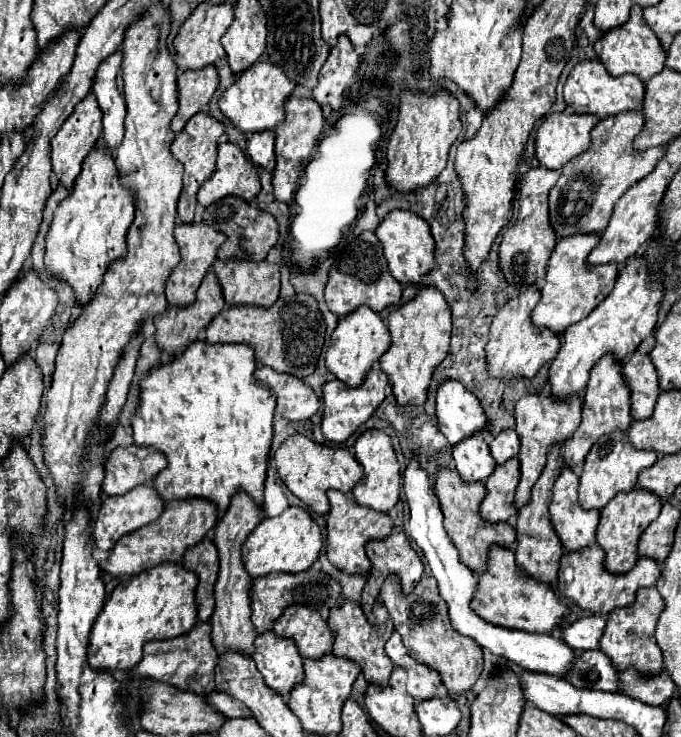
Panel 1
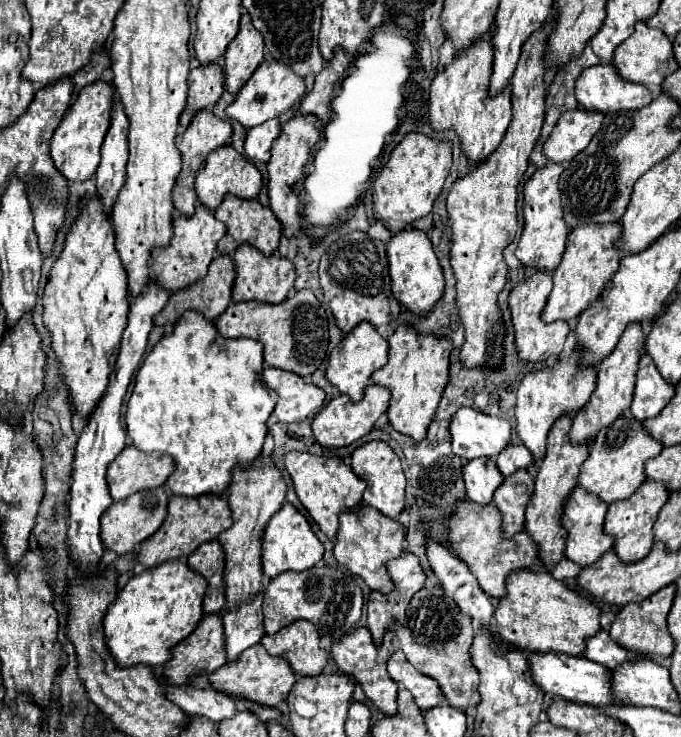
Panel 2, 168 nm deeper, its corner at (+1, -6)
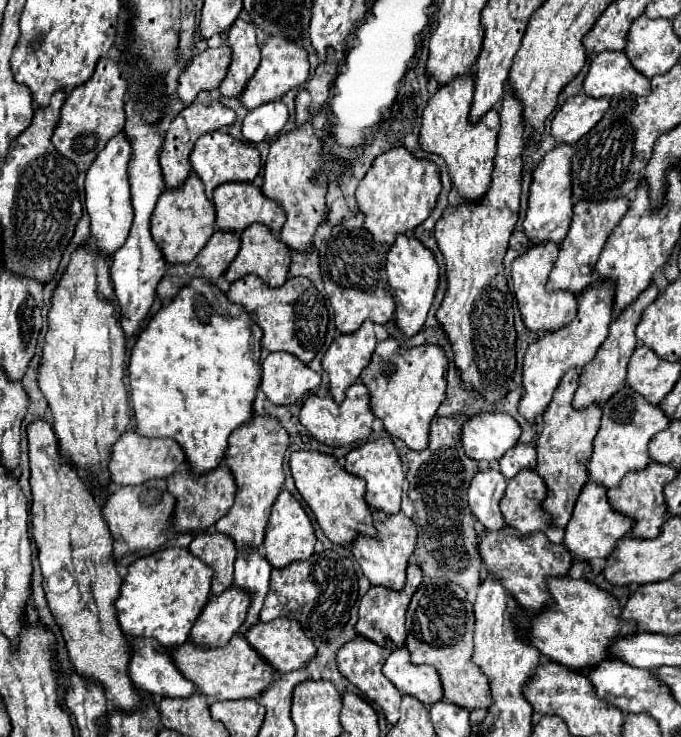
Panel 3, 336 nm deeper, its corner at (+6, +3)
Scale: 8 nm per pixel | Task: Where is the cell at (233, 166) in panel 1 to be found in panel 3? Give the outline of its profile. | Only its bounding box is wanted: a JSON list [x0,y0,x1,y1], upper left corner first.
[191,132,261,200]

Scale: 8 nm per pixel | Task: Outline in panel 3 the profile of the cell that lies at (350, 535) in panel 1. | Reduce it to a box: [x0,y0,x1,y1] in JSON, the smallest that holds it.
[351,510,417,590]

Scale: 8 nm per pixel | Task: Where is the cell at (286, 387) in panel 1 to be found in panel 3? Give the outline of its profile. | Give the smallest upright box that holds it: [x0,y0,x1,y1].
[261,352,321,404]

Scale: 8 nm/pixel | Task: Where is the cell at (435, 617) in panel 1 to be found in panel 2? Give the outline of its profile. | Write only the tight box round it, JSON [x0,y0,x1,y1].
[394,589,480,711]

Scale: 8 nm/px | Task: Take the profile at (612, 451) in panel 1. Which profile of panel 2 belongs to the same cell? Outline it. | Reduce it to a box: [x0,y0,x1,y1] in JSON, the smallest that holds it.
[578,415,662,503]

